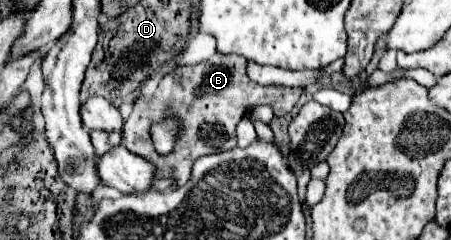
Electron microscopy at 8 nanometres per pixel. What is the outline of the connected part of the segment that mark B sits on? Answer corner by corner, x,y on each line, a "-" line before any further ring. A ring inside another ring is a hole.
216,53
204,63
176,67
176,71
168,73
160,81
150,101
138,99
134,103
134,111
124,123
126,149
154,163
158,179
174,177
178,185
184,185
186,181
190,181
190,171
198,157
230,151
236,147
236,125
252,107
270,105
276,117
290,113
300,99
300,89
290,89
280,85
260,87
248,77
246,67
248,61
234,53
230,55
-
168,117
182,123
182,133
178,135
174,149
166,155
160,155
156,153
154,143
150,141
150,125
164,121

